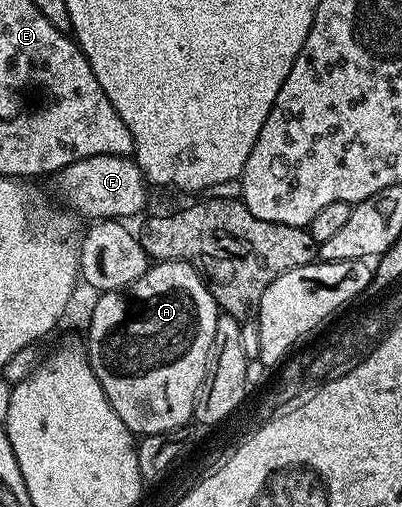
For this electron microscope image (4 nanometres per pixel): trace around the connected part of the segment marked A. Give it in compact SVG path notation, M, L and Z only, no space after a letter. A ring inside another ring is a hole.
M155 262L154 264L148 265L145 273L136 280L132 286L127 287L125 292L120 292L118 290L108 290L106 292L100 293L99 298L95 302L95 307L91 310L91 323L87 326L87 346L85 345L85 353L87 355L87 361L91 363L93 372L97 376L97 380L101 384L101 388L105 392L105 396L109 400L109 404L113 408L113 412L117 412L117 416L121 416L121 420L125 423L127 427L131 429L132 434L136 436L142 436L144 434L156 434L157 432L169 432L170 430L178 430L180 428L186 427L187 421L191 422L194 412L195 412L195 402L197 397L199 397L199 391L203 387L203 382L206 380L207 376L207 361L209 360L210 349L213 345L213 334L216 331L217 320L221 313L218 304L213 300L213 296L209 292L209 288L203 282L203 277L200 276L197 271L192 268L192 266L187 262Z

